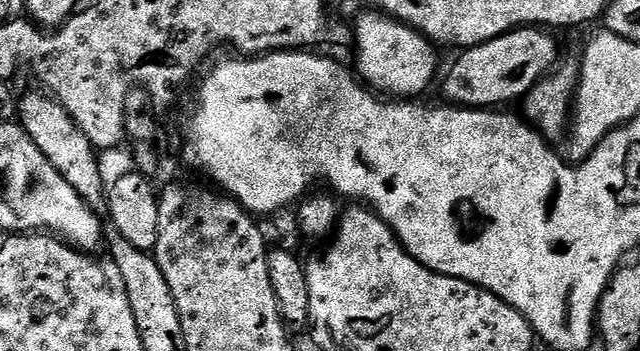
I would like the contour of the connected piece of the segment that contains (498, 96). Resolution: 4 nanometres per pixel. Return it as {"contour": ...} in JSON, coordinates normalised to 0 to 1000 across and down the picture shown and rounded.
{"contour":[[[813,77],[786,94],[777,111],[764,111],[756,128],[738,128],[725,137],[723,151],[705,185],[705,211],[692,231],[694,291],[725,311],[767,311],[792,305],[797,288],[809,291],[822,276],[828,254],[869,194],[873,162],[873,128],[859,105],[859,91],[842,77]]]}

